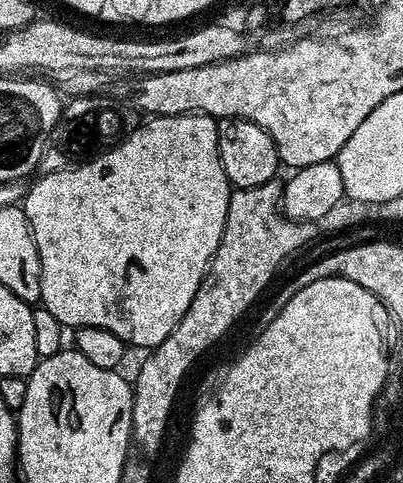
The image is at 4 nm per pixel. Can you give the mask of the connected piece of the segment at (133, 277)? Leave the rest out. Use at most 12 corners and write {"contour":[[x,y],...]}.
{"contour":[[216,117],[140,123],[21,207],[42,307],[150,350],[233,189]]}

